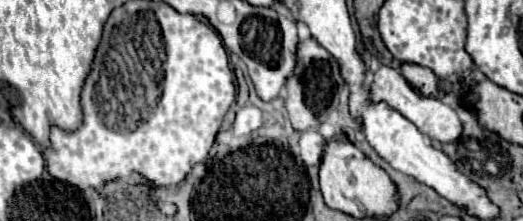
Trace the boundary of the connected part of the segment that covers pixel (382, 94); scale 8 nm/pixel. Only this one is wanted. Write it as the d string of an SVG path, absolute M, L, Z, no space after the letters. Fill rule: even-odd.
M382 65L374 73L374 79L370 83L370 91L372 91L372 99L380 99L380 101L386 101L390 107L396 107L396 111L400 111L406 119L410 119L424 135L430 135L430 139L436 139L440 143L452 143L462 135L462 123L452 107L442 103L438 97L422 95L402 77L400 71L396 71L392 67Z

